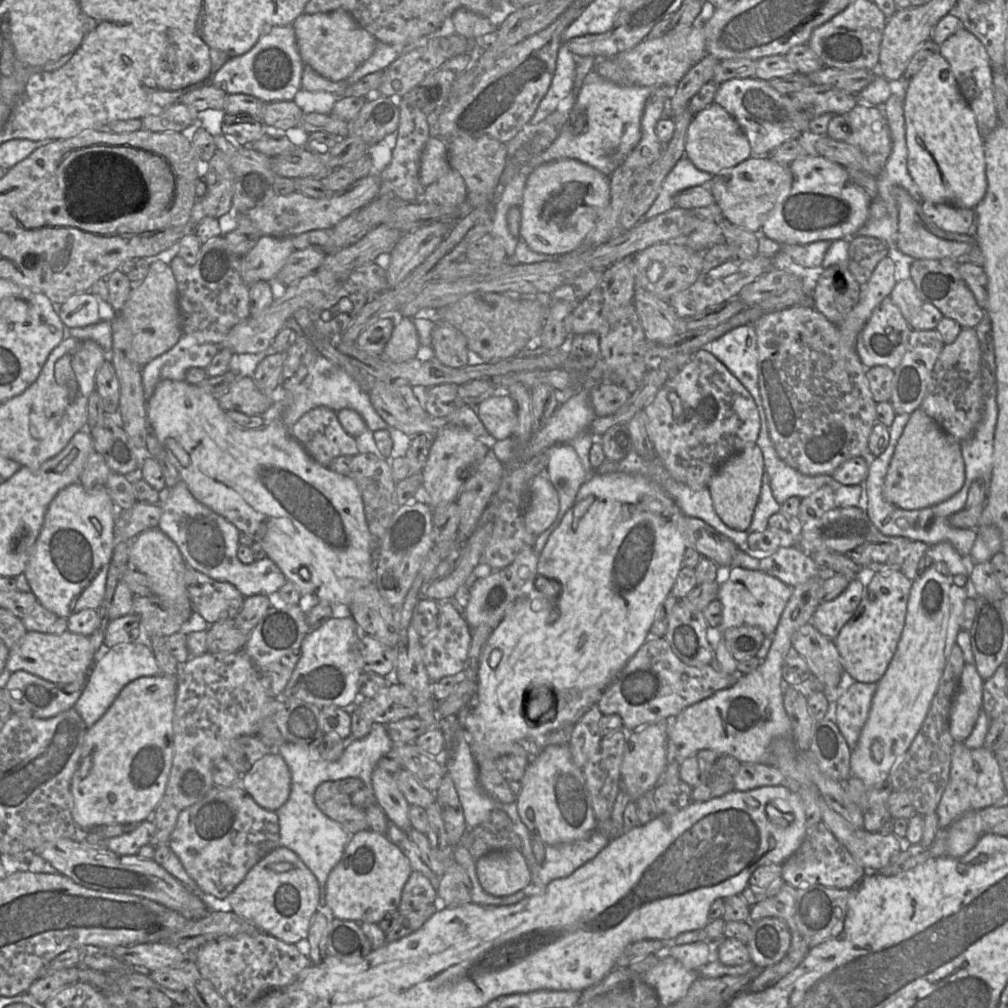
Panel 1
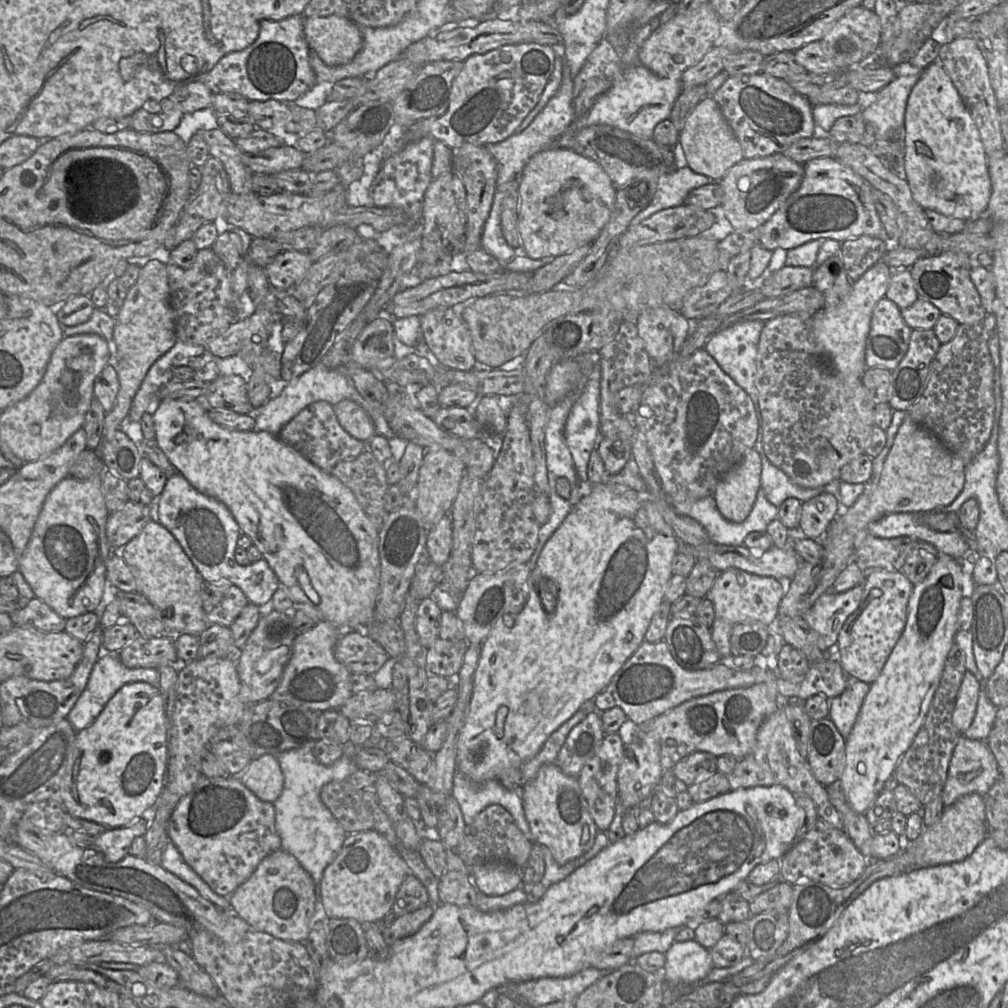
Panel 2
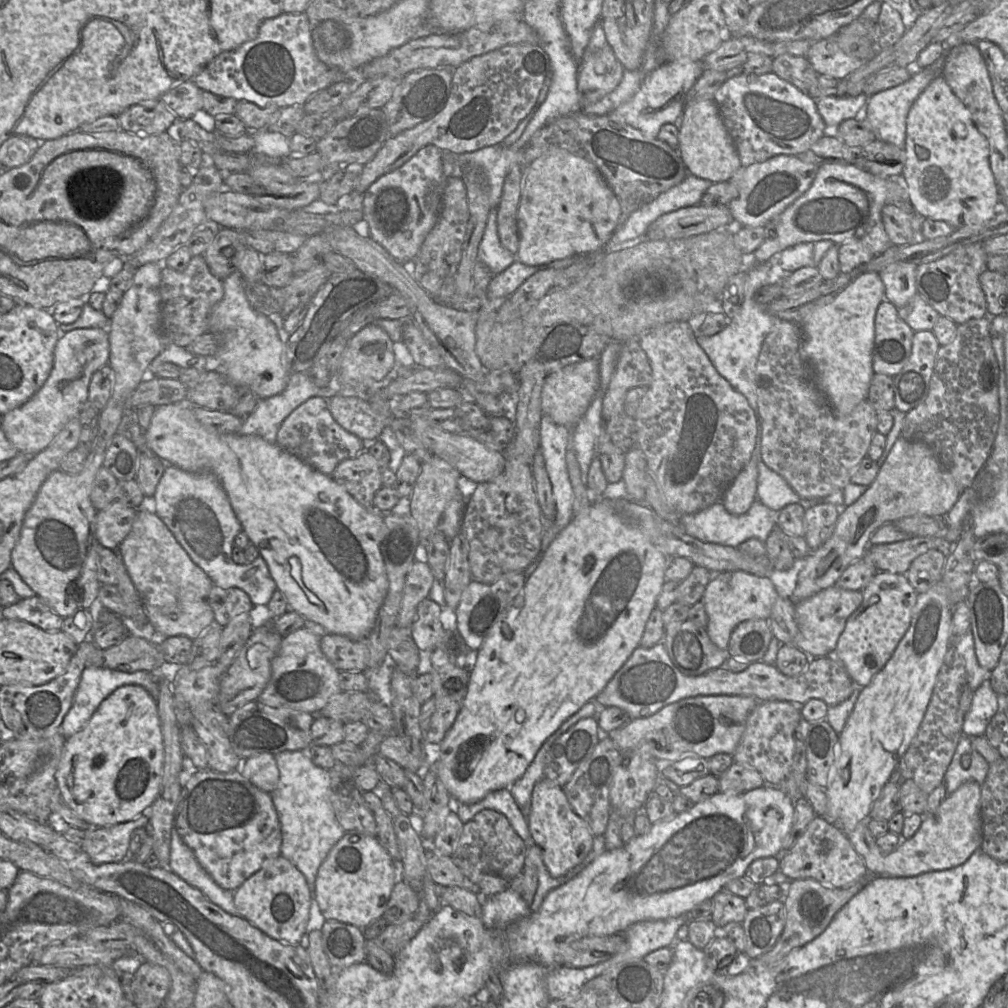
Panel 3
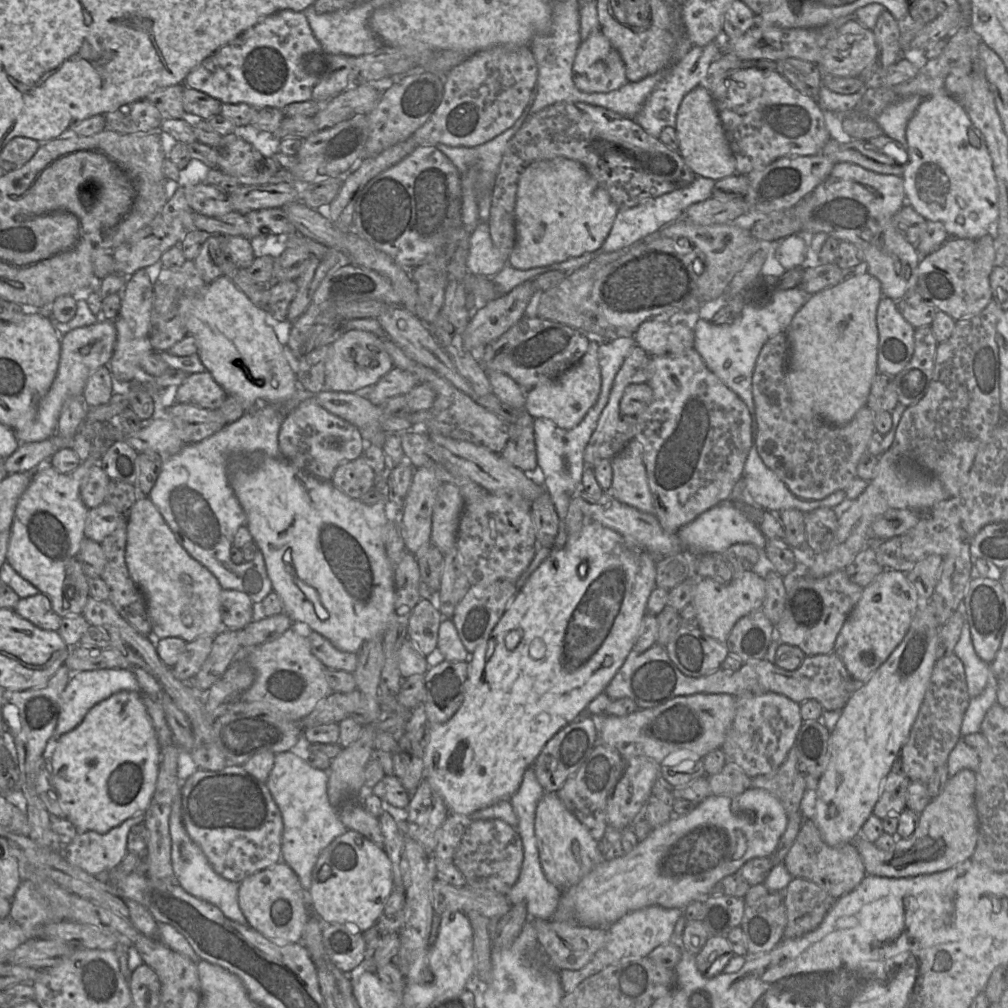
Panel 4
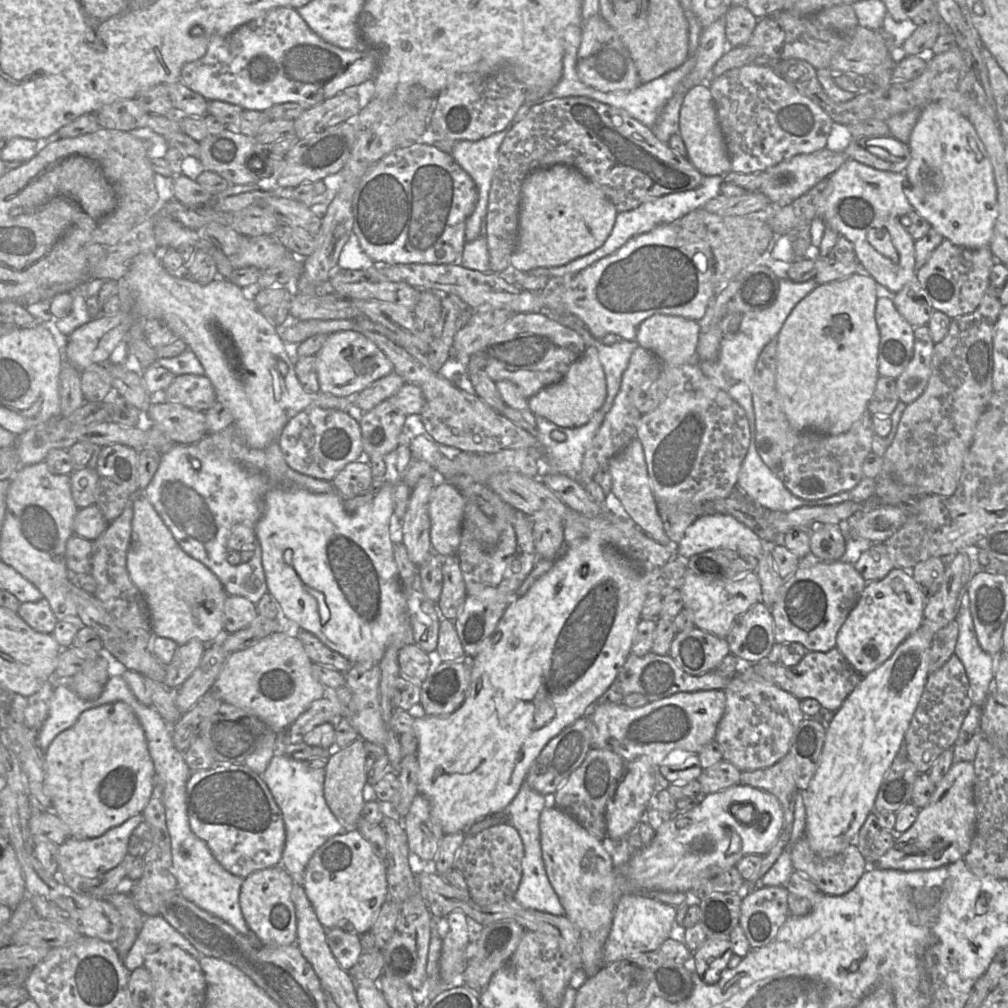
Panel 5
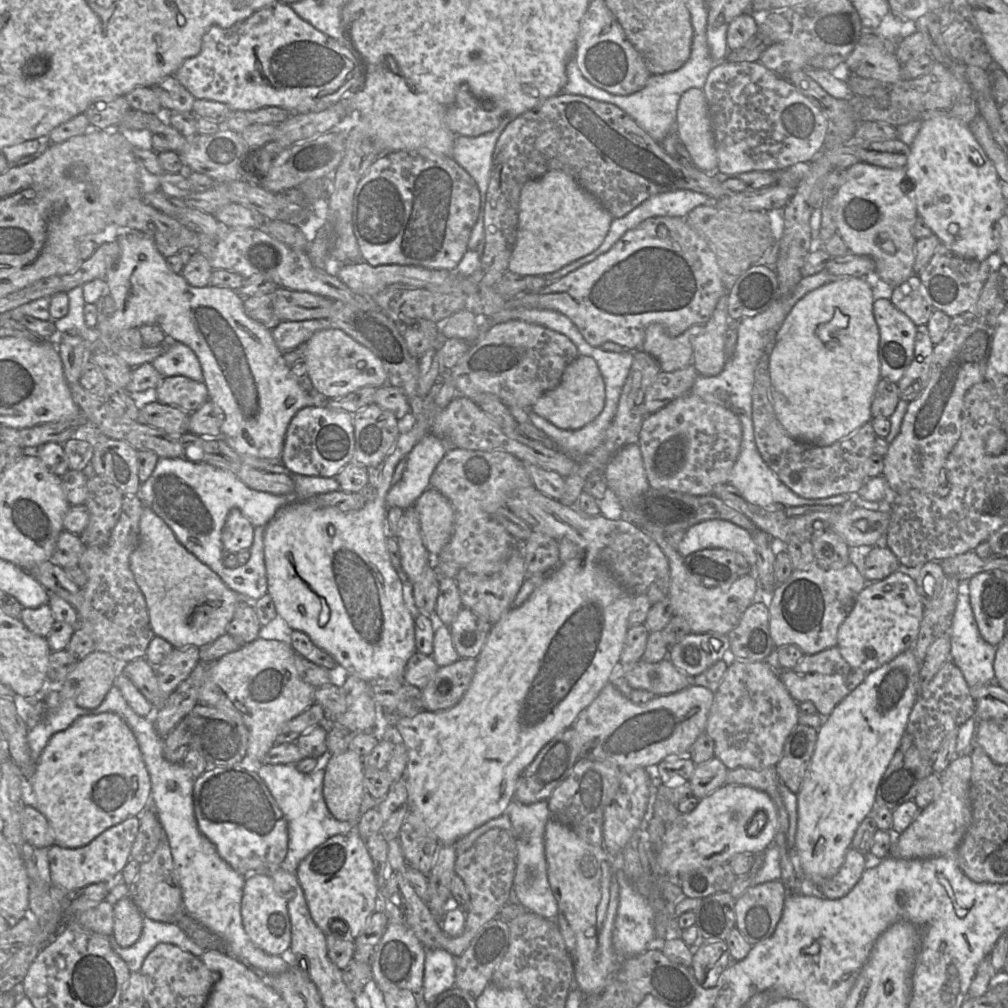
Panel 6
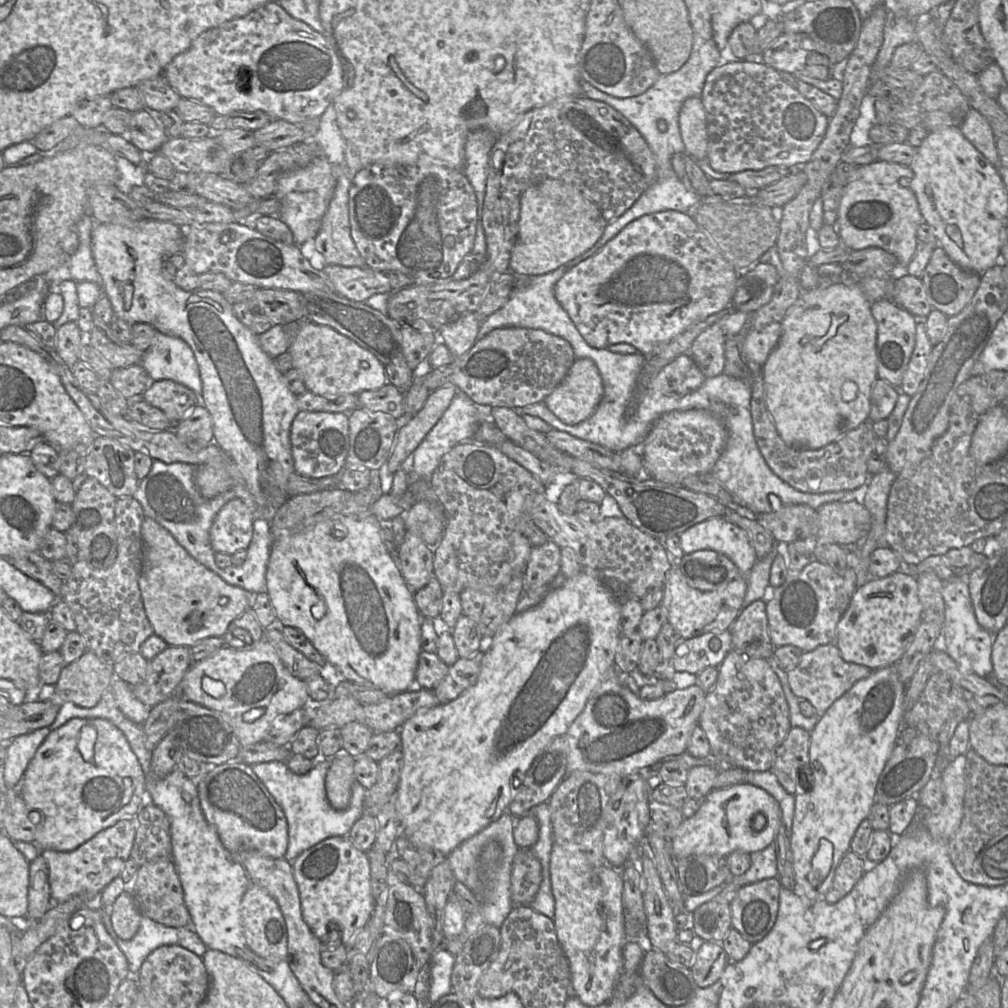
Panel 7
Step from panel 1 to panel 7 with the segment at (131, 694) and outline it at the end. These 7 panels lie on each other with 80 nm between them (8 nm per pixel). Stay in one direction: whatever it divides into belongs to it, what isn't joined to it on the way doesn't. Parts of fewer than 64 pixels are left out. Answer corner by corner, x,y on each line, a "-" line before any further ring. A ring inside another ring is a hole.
73,718
52,731
37,749
19,784
19,795
40,813
33,843
40,850
68,852
127,816
136,816
147,801
146,776
126,737
102,718

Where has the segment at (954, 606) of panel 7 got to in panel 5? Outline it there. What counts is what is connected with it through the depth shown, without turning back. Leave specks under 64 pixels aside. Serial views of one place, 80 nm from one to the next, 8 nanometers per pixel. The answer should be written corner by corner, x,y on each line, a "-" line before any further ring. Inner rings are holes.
966,592
961,599
955,619
959,626
954,655
962,662
969,681
969,697
981,709
990,693
990,682
997,670
997,657
985,652
979,645
969,609

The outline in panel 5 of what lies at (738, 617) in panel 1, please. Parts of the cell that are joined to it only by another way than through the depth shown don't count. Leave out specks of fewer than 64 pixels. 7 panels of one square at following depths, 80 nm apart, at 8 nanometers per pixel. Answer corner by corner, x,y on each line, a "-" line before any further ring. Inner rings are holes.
688,571
679,590
684,608
694,616
695,627
719,638
727,637
737,618
761,602
762,598
761,584
756,572
747,572
730,581
717,581
703,579

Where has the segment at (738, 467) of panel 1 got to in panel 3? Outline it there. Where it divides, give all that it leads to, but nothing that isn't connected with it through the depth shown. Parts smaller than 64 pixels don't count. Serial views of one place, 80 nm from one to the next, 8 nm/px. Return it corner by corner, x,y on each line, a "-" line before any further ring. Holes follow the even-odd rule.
749,460
725,491
721,503
732,515
742,515
757,499
758,468
756,460

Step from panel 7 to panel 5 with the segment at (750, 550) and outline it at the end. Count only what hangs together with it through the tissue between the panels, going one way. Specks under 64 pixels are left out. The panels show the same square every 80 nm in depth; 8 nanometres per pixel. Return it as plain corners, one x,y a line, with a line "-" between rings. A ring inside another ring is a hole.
711,514
697,518
685,531
682,540
673,545
676,553
688,560
694,555
715,549
730,549
759,558
765,551
764,542
746,525
727,514

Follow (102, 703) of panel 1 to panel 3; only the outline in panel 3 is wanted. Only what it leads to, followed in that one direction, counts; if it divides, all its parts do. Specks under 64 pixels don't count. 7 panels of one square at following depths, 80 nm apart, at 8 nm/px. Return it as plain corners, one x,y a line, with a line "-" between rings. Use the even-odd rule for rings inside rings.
86,666
82,671
80,683
75,692
72,706
66,713
61,725
59,732
64,737
69,737
74,733
81,730
90,720
93,713
97,710
103,700
105,700
114,690
123,686
135,684
144,687
150,695
158,700
159,696
159,684
157,677
148,671
140,670
136,672
124,672
116,669
97,667
97,666

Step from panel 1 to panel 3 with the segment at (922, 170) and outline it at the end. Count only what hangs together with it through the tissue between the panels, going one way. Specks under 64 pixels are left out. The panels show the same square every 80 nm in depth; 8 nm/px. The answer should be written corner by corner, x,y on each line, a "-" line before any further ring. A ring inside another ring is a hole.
942,75
930,82
909,110
902,150
905,161
902,183
910,204
923,218
944,221
956,230
983,224
996,215
999,210
999,192
990,169
988,142
975,126
970,111
953,93

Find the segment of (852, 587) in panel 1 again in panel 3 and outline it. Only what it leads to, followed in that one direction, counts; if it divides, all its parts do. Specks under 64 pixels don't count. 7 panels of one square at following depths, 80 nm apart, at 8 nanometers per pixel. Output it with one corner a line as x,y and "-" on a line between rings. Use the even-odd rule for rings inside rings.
835,585
823,589
815,595
795,603
795,615
799,628
795,645
811,658
833,656
838,638
848,617
860,606
863,592
845,590

